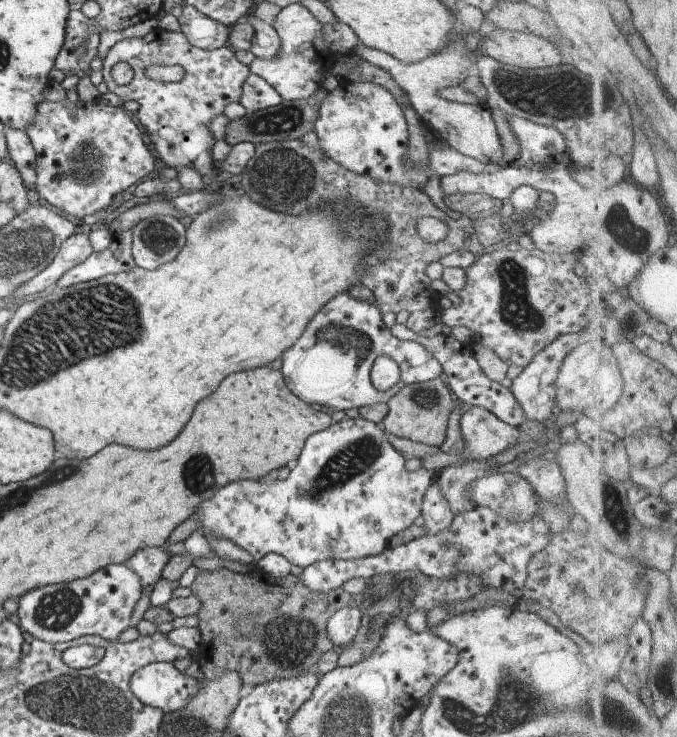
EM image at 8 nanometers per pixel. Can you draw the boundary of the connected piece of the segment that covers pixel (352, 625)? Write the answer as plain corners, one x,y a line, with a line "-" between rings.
356,606
344,607
337,610
327,622
327,637
334,646
346,646
350,644
359,626
362,613

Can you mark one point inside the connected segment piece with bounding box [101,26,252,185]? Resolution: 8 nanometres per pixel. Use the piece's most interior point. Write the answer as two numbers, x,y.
175,117

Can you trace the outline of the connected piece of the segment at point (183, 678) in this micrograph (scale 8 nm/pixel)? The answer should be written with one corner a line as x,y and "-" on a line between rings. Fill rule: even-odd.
164,661
147,664
137,670
129,680
131,691
145,704
160,709
164,714
180,710
193,699
200,690
204,679
187,676
184,671

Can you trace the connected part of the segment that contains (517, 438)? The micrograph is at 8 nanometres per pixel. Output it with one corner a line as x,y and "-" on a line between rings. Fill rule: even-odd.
482,407
470,408
470,410
463,412
459,425
465,442
463,453
457,456
457,463
444,467
434,476
432,481
440,487
442,496
448,501
454,516
464,514
475,507
469,495
469,484
472,484
472,481
487,477
502,469
500,465
490,464
492,456
500,454
508,447
516,446
517,442
522,442
525,439
520,427
502,422
489,410

